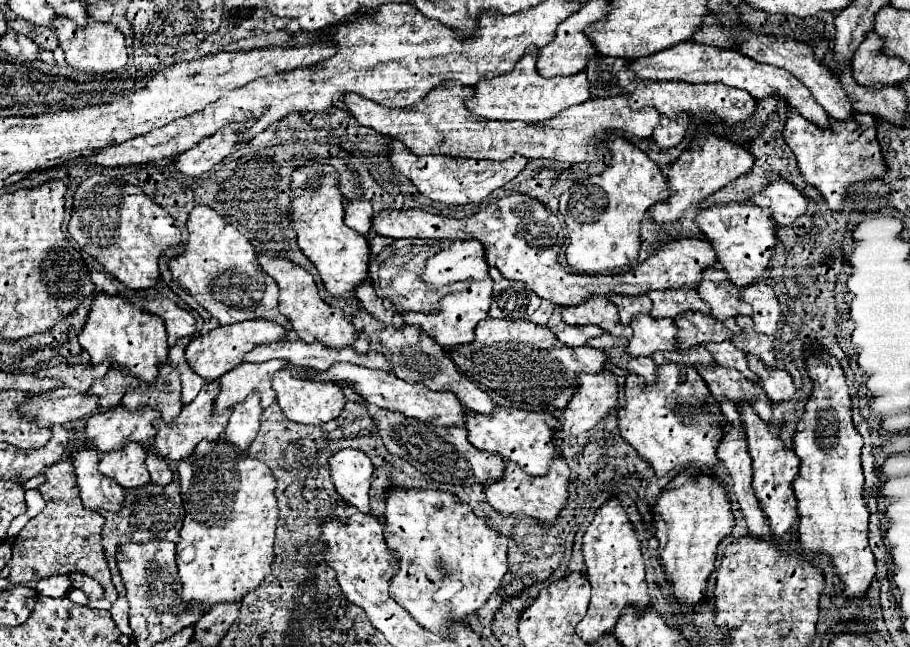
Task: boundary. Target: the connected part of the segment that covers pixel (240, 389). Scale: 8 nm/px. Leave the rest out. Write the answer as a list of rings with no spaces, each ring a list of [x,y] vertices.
[[[273,359],[259,365],[241,363],[233,371],[225,373],[219,379],[219,393],[215,397],[213,413],[221,415],[225,409],[241,403],[249,393],[257,393],[261,397],[261,407],[267,409],[275,401],[275,391],[271,389],[271,377],[279,371],[285,361]]]

